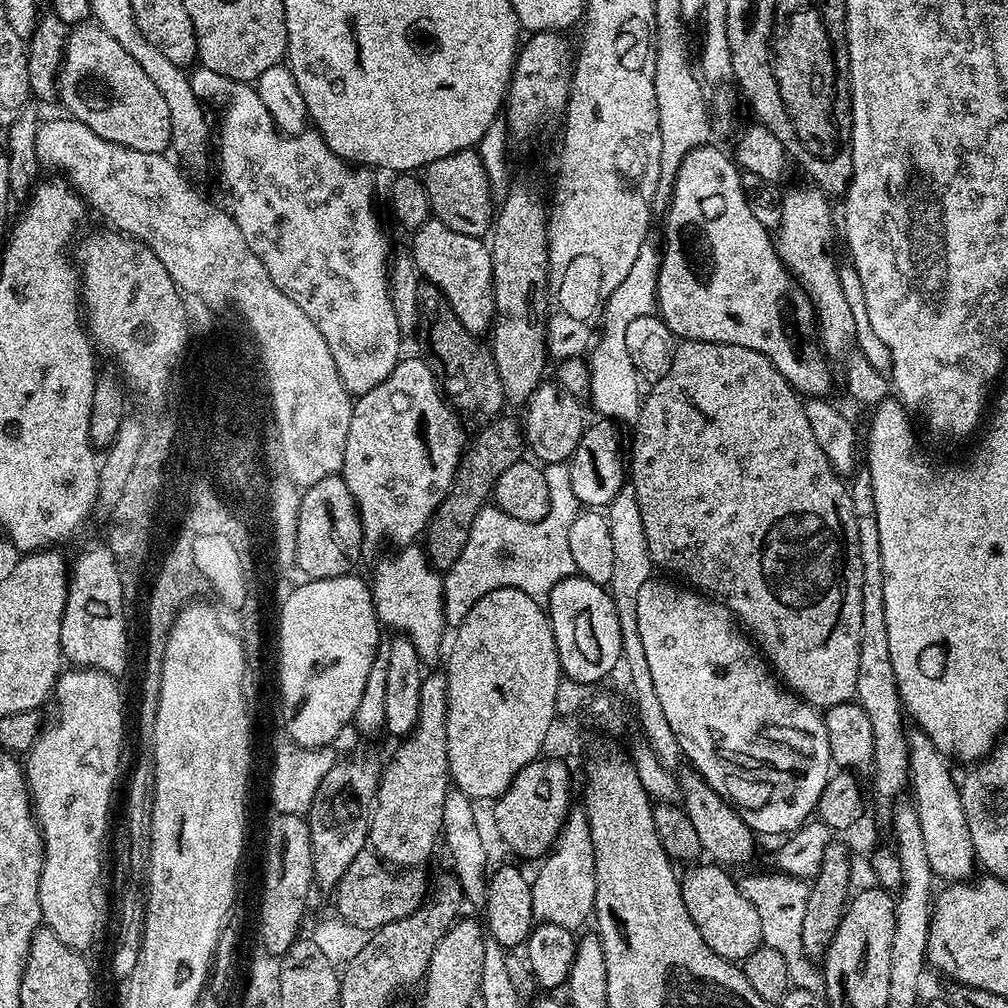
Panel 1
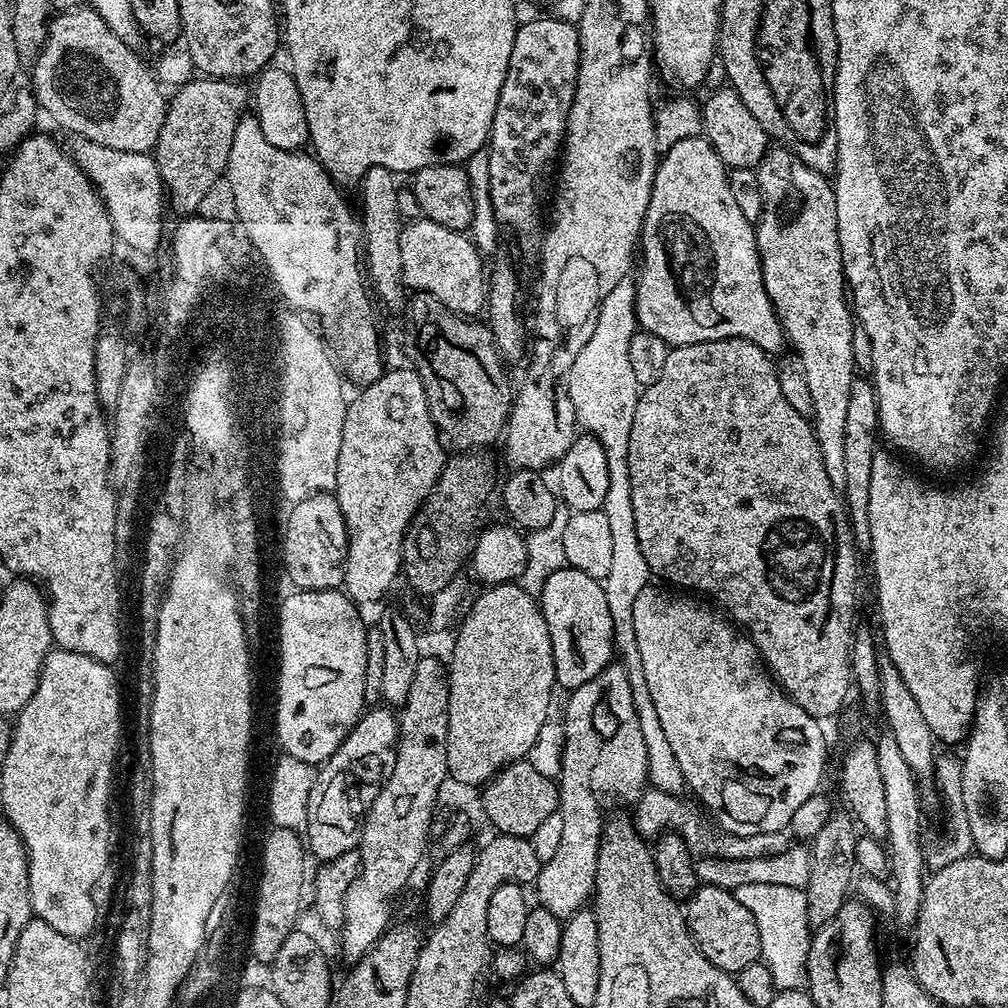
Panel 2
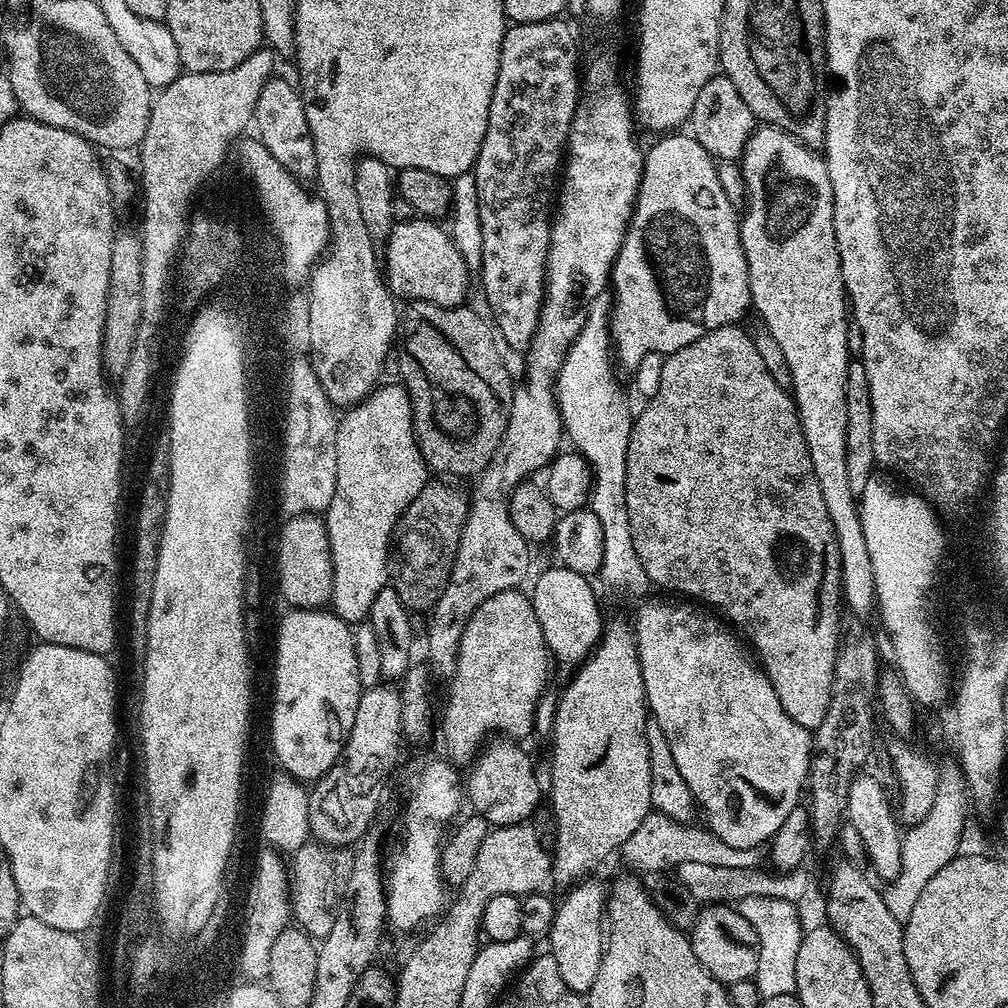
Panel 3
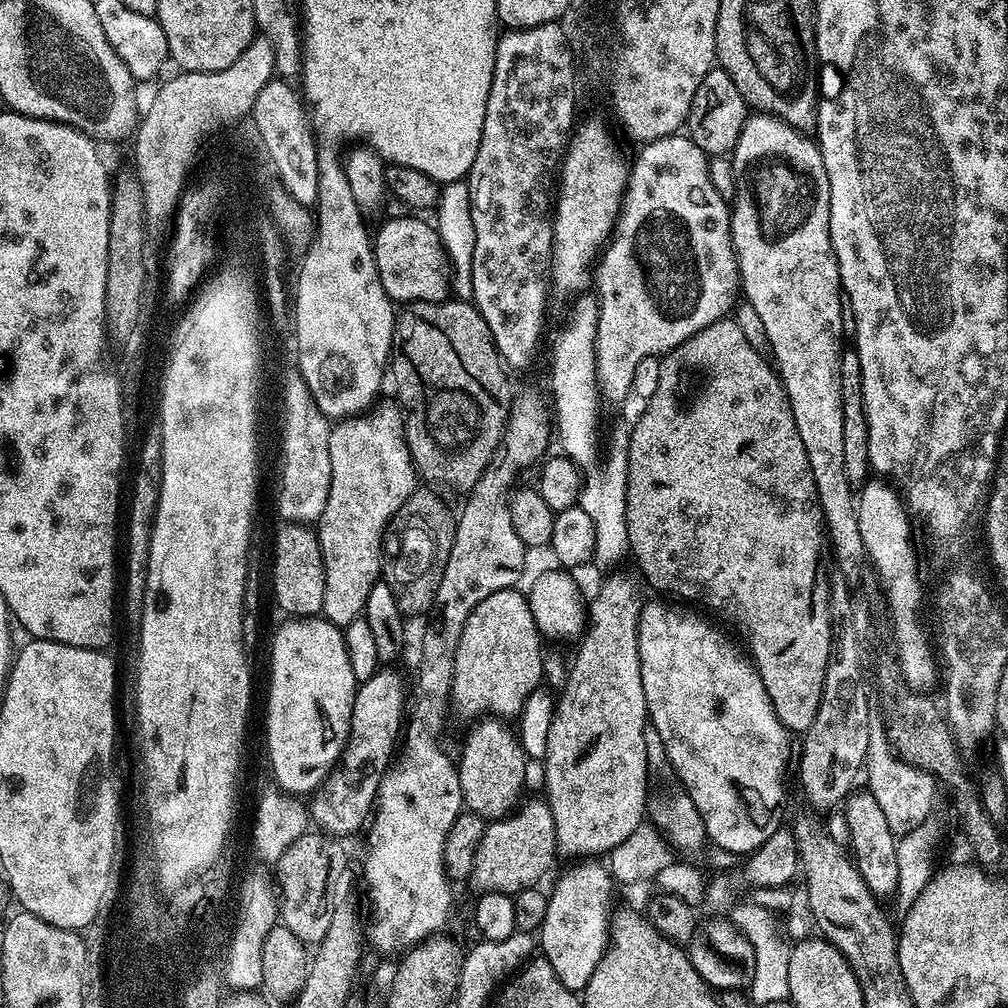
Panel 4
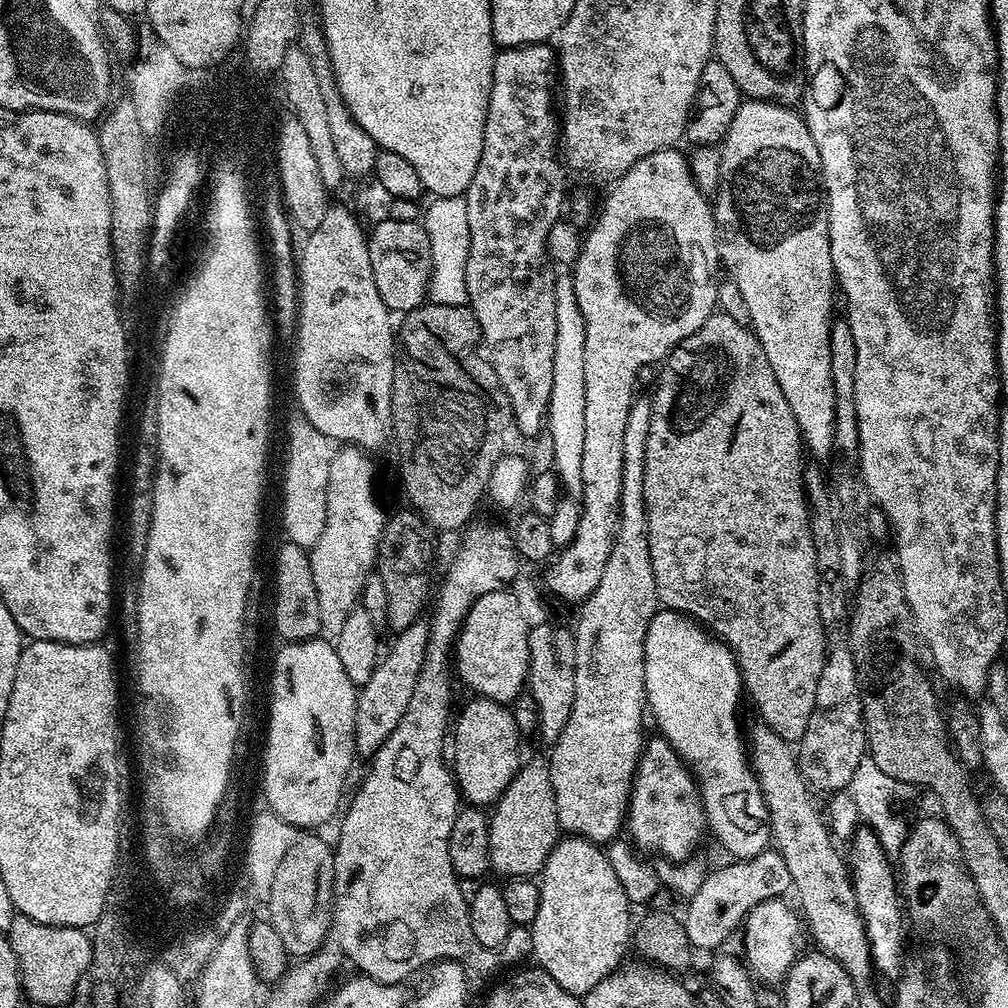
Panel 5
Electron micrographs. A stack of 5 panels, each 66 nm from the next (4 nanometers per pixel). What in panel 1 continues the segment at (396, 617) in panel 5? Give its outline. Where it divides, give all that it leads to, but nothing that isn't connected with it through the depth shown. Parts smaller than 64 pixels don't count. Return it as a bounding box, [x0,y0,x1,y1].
[424,416,525,570]

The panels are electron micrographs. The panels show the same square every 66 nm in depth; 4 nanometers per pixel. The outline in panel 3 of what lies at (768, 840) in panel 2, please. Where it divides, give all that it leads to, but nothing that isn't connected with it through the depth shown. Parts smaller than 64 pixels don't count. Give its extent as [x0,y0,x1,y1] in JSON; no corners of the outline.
[620,810,766,872]

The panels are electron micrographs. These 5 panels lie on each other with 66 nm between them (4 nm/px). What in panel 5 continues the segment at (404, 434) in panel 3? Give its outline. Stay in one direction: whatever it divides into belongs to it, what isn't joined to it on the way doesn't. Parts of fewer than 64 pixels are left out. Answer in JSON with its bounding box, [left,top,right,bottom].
[309,443,386,634]

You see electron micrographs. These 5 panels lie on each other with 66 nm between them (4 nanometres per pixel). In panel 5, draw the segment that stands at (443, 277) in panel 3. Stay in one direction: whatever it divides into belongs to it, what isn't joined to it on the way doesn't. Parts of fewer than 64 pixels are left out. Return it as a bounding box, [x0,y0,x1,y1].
[368,219,432,314]

